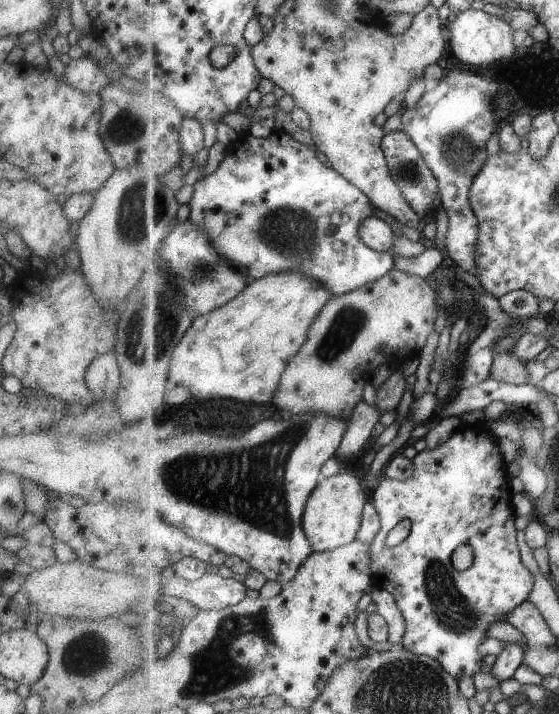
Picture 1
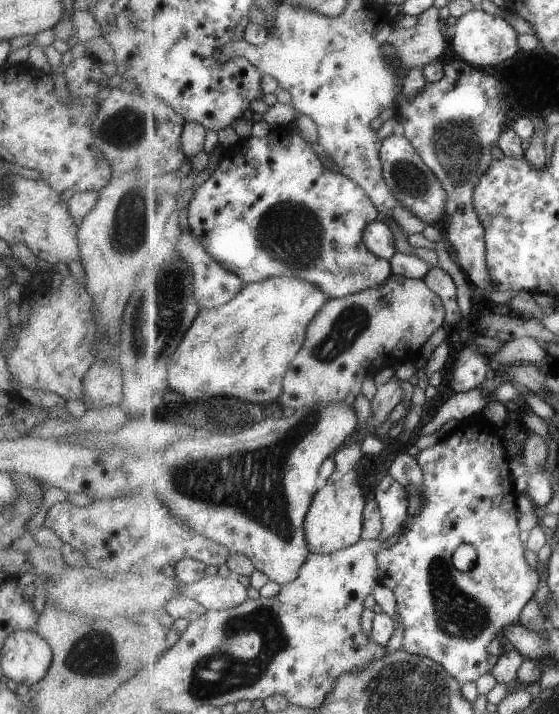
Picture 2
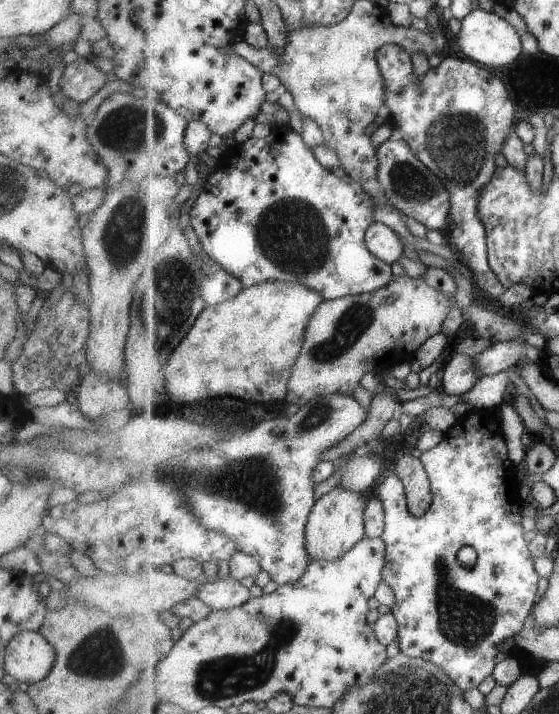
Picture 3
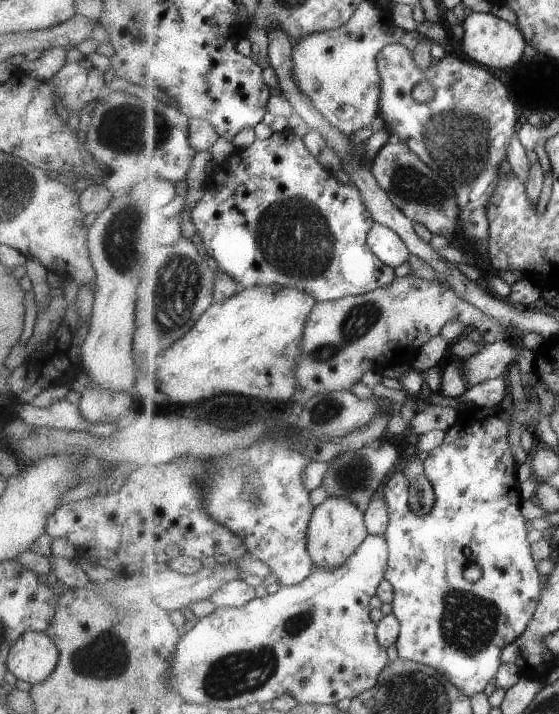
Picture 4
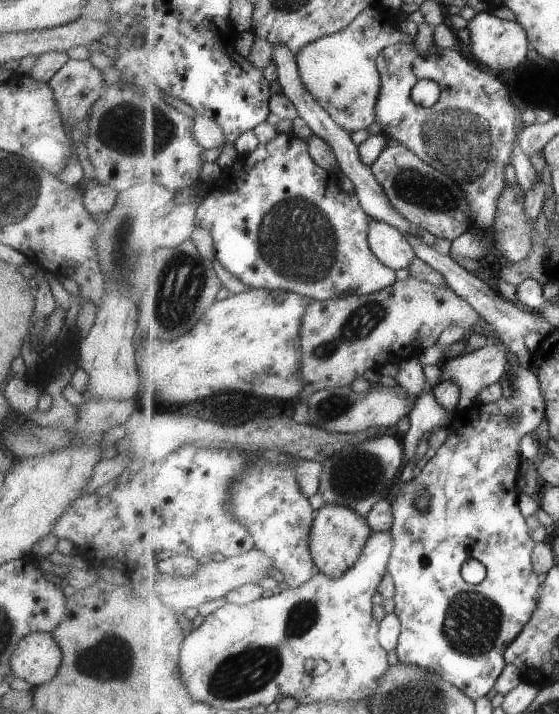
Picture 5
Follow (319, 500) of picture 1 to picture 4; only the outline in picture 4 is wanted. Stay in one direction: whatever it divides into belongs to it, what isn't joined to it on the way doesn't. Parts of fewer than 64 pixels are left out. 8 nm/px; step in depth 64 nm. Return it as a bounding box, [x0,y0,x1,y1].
[307,496,368,572]

